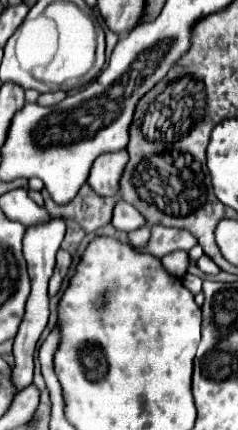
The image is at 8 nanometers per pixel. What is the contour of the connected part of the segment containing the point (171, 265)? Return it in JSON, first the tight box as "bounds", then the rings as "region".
{"bounds":[161,251,189,279],"region":[[[173,251],[173,253],[165,255],[161,261],[163,261],[163,269],[167,269],[171,275],[175,275],[179,279],[187,273],[187,267],[189,267],[187,251]]]}

